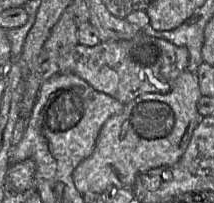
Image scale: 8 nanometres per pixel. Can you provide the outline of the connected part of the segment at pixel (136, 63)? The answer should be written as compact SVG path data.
M140 32L130 40L101 42L88 47L78 42L59 59L59 73L71 73L94 89L127 104L146 93L166 94L177 77L187 69L189 51L173 43Z

